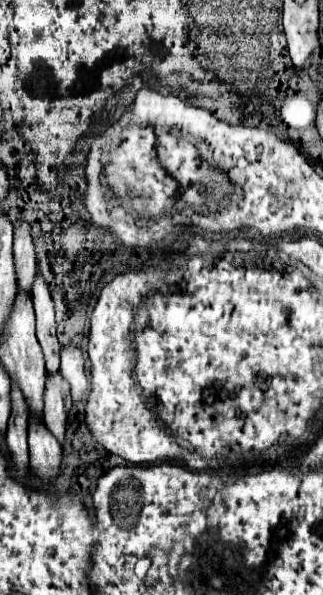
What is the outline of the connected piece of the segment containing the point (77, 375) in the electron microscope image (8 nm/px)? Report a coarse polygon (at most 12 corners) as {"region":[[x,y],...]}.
{"region":[[75,345],[61,349],[61,373],[71,385],[73,401],[83,399],[89,381],[83,355]]}

